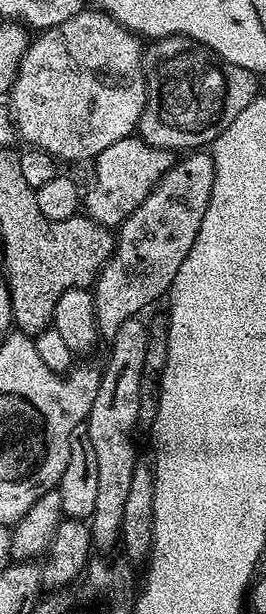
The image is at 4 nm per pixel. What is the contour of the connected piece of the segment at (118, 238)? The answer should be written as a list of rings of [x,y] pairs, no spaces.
[[[192,152],[184,157],[188,156],[181,162],[173,161],[146,200],[115,231],[112,254],[94,283],[96,324],[105,335],[116,334],[127,318],[139,315],[139,310],[167,295],[194,244],[212,191],[214,164],[208,152]]]

